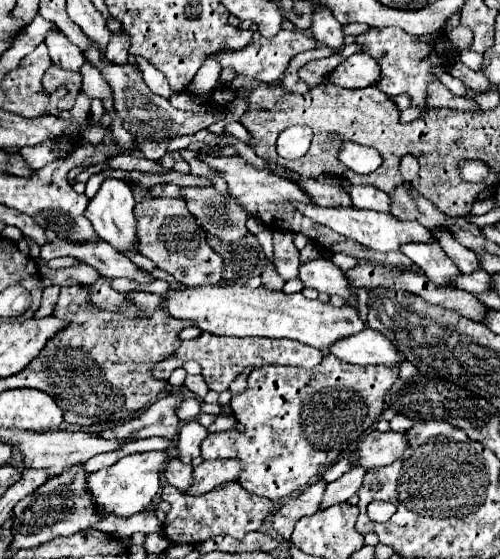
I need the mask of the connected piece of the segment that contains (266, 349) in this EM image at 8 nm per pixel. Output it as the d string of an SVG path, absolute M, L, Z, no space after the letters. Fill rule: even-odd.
M202 332L198 338L182 342L174 354L152 368L152 376L158 380L168 380L172 370L180 368L186 360L196 360L202 366L202 376L210 390L224 392L230 382L242 374L246 368L262 368L262 366L300 366L314 368L322 360L322 354L312 346L302 346L300 342L272 340L272 338L220 338L210 332Z

